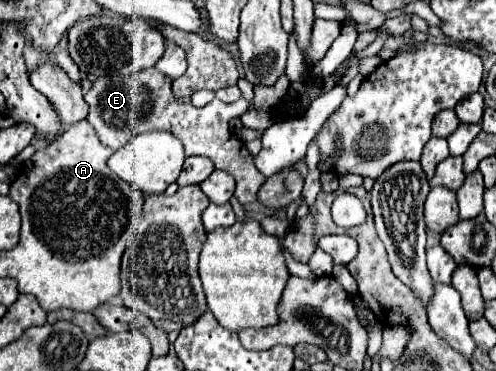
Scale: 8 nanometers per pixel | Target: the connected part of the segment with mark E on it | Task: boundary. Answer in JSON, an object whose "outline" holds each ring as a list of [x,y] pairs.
{"outline":[[[155,68],[141,70],[139,78],[101,76],[93,82],[93,88],[83,94],[85,102],[89,104],[87,122],[95,128],[99,140],[113,150],[123,148],[133,136],[143,132],[171,132],[183,142],[187,156],[207,156],[211,158],[215,168],[225,170],[235,178],[235,196],[243,206],[255,202],[259,188],[265,182],[265,176],[255,168],[253,156],[245,150],[243,142],[229,128],[229,120],[235,116],[243,116],[251,108],[251,104],[245,98],[239,98],[231,104],[215,98],[205,108],[195,108],[191,102],[183,102],[173,96],[171,82],[173,80],[169,76],[155,72]]]}

